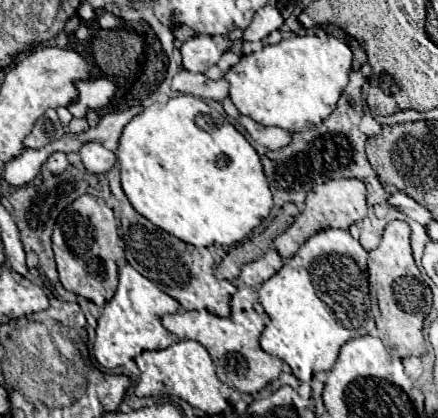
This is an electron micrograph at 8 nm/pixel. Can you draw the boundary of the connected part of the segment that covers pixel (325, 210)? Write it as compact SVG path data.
M332 179L328 183L316 185L308 195L306 195L306 209L298 219L286 229L282 235L274 239L276 251L280 257L292 257L304 241L308 241L312 235L316 235L320 229L328 227L338 227L338 229L348 229L352 223L362 221L366 217L366 187L358 179Z

